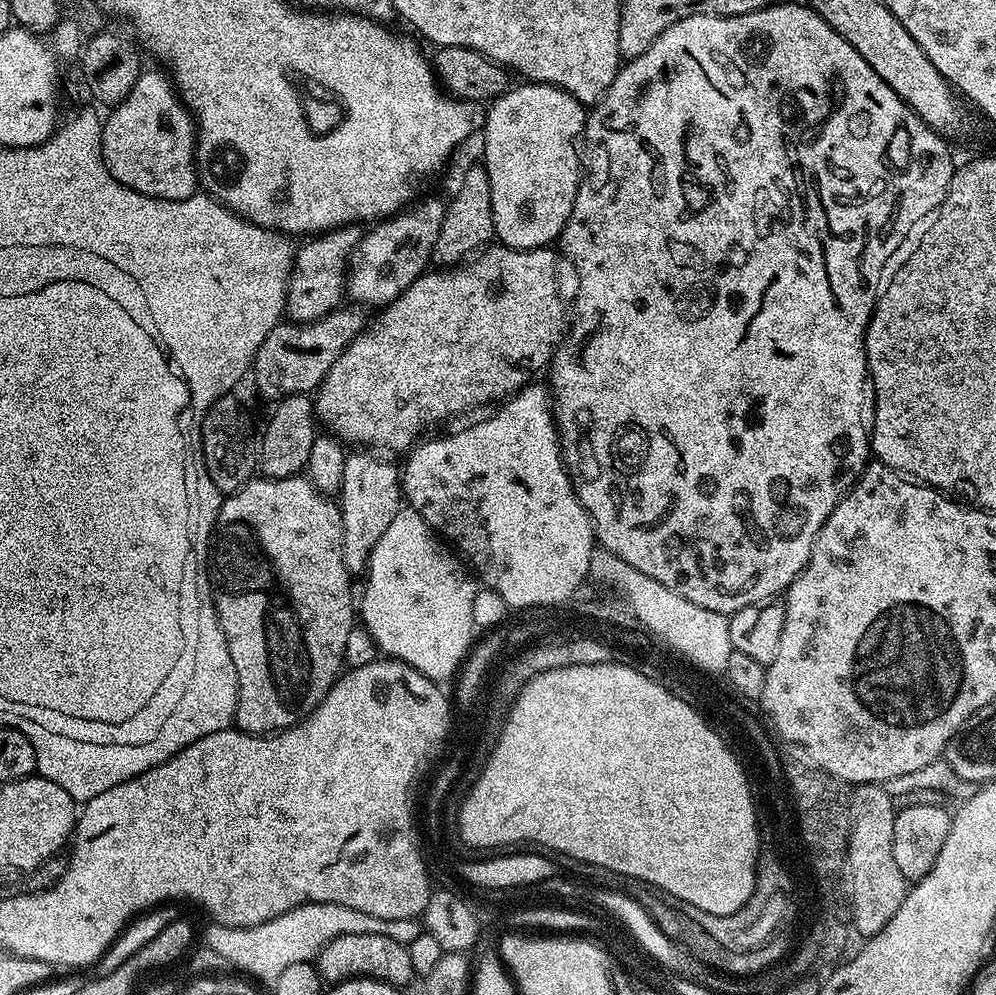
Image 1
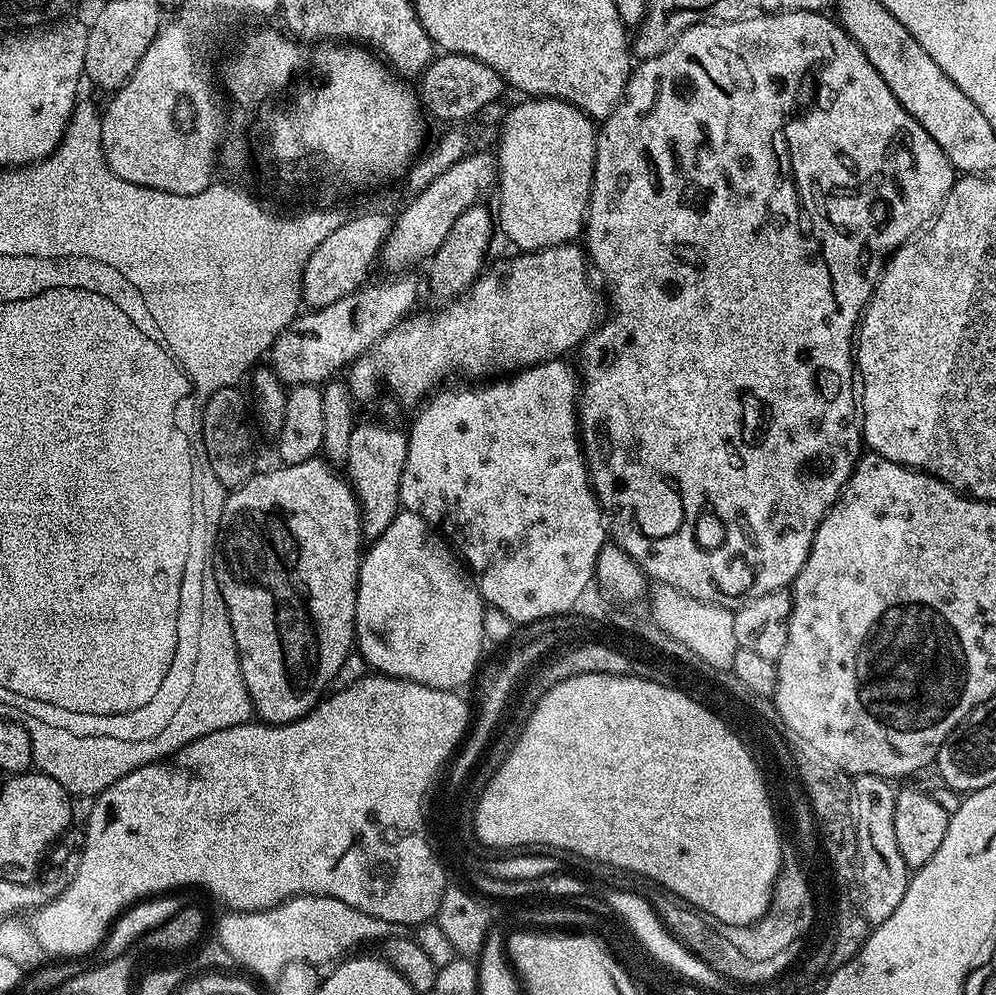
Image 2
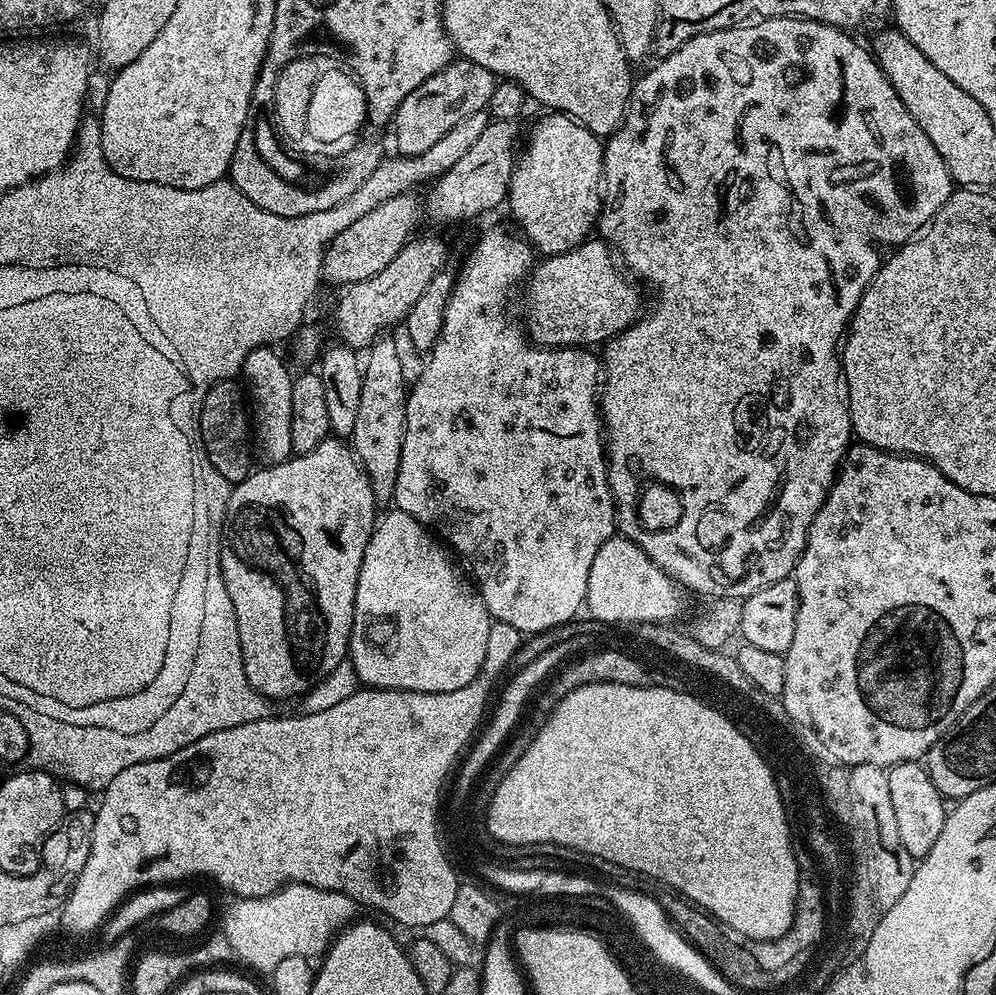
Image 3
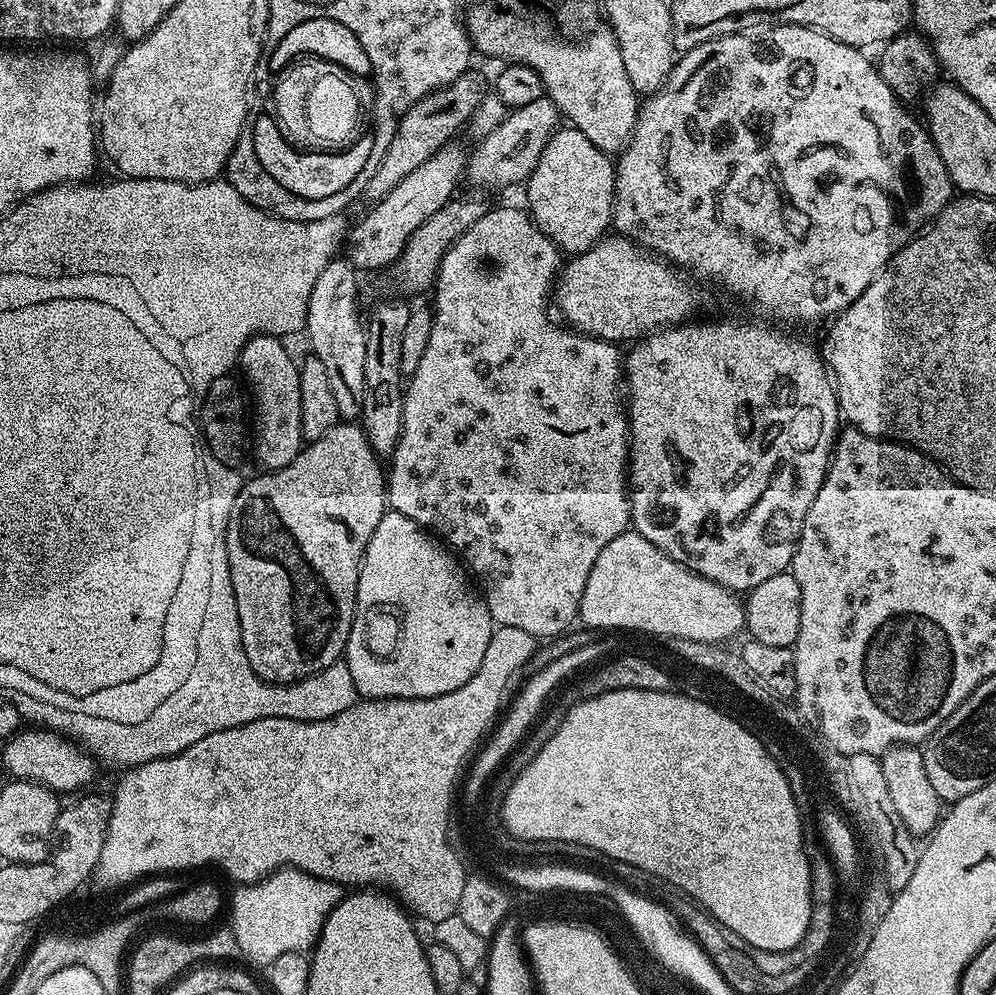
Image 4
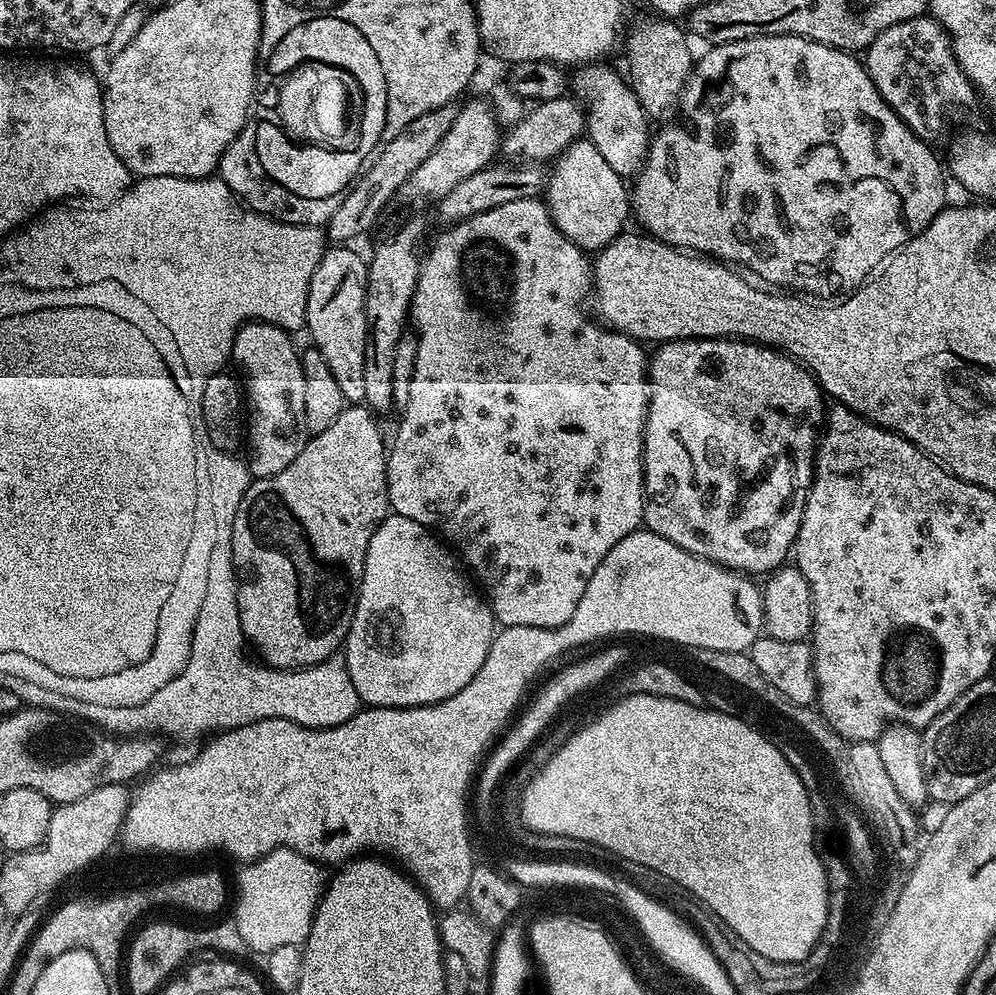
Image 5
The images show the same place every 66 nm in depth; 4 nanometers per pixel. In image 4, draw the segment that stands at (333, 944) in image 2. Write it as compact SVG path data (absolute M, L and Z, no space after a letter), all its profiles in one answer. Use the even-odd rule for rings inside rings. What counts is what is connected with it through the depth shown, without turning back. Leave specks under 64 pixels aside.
M290 867L280 868L256 884L239 885L235 890L237 892L232 896L231 930L241 946L243 959L245 961L253 960L254 963L261 964L261 966L272 964L274 958L279 958L280 955L287 952L307 953L315 948L316 939L320 937L320 931L330 910L334 910L334 906L338 906L338 902L343 900L346 895L345 889L341 885Z

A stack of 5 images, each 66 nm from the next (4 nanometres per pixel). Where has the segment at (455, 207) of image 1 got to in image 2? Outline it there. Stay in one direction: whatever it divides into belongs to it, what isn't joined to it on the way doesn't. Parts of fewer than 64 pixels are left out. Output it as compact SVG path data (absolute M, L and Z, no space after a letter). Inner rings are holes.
M477 202L458 216L441 246L438 246L427 263L428 294L433 305L443 306L468 291L485 267L492 228L494 232L494 216L482 205L483 203Z

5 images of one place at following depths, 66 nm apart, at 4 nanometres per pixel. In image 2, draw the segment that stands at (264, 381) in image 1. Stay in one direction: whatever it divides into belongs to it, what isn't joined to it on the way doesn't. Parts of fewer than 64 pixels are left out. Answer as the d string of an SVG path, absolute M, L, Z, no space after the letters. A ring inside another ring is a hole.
M392 274L381 284L365 283L357 292L330 302L330 306L305 311L278 334L270 349L270 367L281 384L323 385L340 367L351 365L417 307L416 280L412 274Z

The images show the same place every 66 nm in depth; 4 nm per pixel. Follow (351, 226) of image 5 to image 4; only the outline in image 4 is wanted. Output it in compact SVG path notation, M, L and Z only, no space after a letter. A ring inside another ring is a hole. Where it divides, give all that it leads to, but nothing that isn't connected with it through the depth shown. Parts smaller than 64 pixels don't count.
M469 70L454 78L454 82L414 102L414 106L410 106L410 110L406 110L406 114L398 122L398 130L390 146L386 146L384 161L380 163L378 170L374 170L370 182L364 187L363 199L365 201L368 199L368 202L381 200L386 194L390 194L390 190L394 190L394 186L398 186L398 182L402 182L402 178L406 178L406 174L414 174L414 170L418 170L422 162L429 160L436 151L455 137L452 135L463 124L465 127L471 121L474 110L478 110L478 102L482 102L485 91L483 78L475 70Z

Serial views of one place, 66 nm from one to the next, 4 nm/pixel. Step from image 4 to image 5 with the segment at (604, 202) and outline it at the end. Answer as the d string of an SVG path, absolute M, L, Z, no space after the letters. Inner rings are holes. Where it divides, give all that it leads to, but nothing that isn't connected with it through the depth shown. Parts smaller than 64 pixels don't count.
M587 138L575 140L566 151L555 157L555 164L546 180L546 203L552 220L558 230L562 230L562 234L585 254L602 251L620 237L627 225L624 223L630 220L630 192L625 177L610 170L606 158L598 154Z

